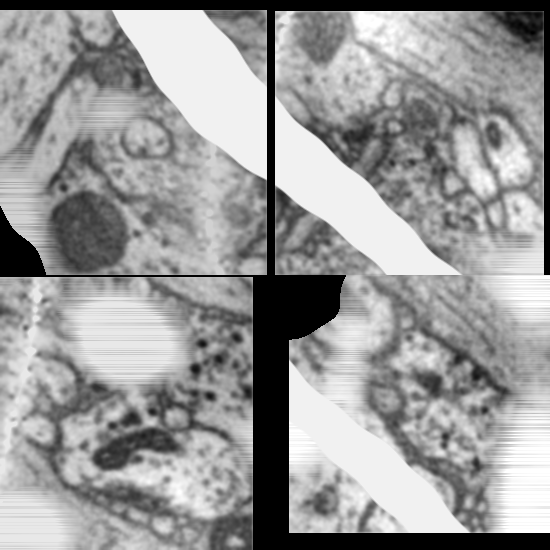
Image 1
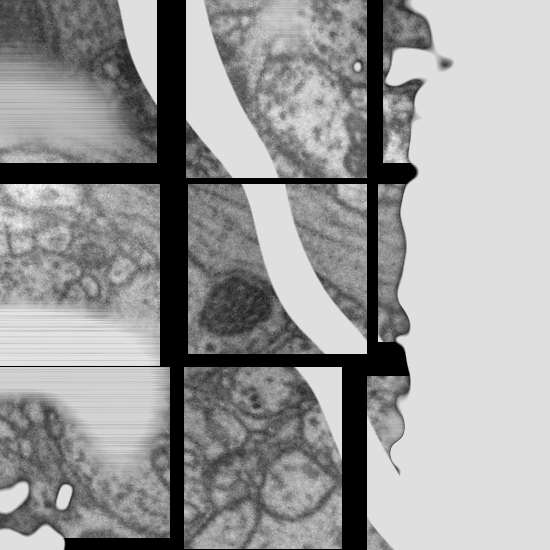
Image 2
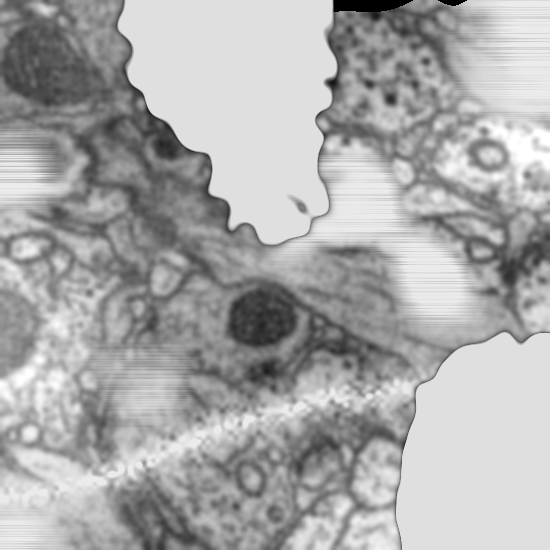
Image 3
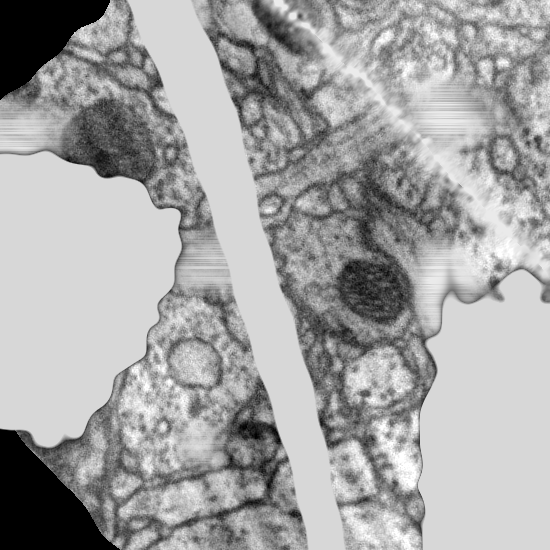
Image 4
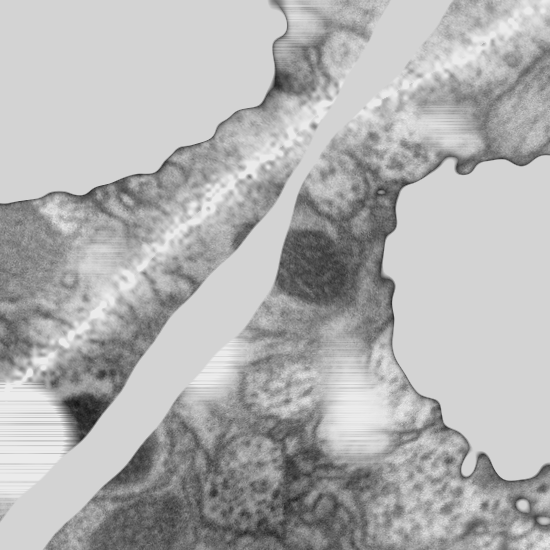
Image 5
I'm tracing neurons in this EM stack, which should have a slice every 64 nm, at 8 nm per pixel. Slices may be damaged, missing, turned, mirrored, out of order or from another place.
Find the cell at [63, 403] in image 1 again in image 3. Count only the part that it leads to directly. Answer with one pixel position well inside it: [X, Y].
[427, 200]

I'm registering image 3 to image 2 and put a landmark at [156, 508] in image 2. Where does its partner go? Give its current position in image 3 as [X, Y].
[238, 522]

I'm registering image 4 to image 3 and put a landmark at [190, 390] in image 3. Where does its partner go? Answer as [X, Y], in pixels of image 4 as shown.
[222, 315]

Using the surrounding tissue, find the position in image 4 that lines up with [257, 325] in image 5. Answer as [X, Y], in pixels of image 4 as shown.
[346, 218]

